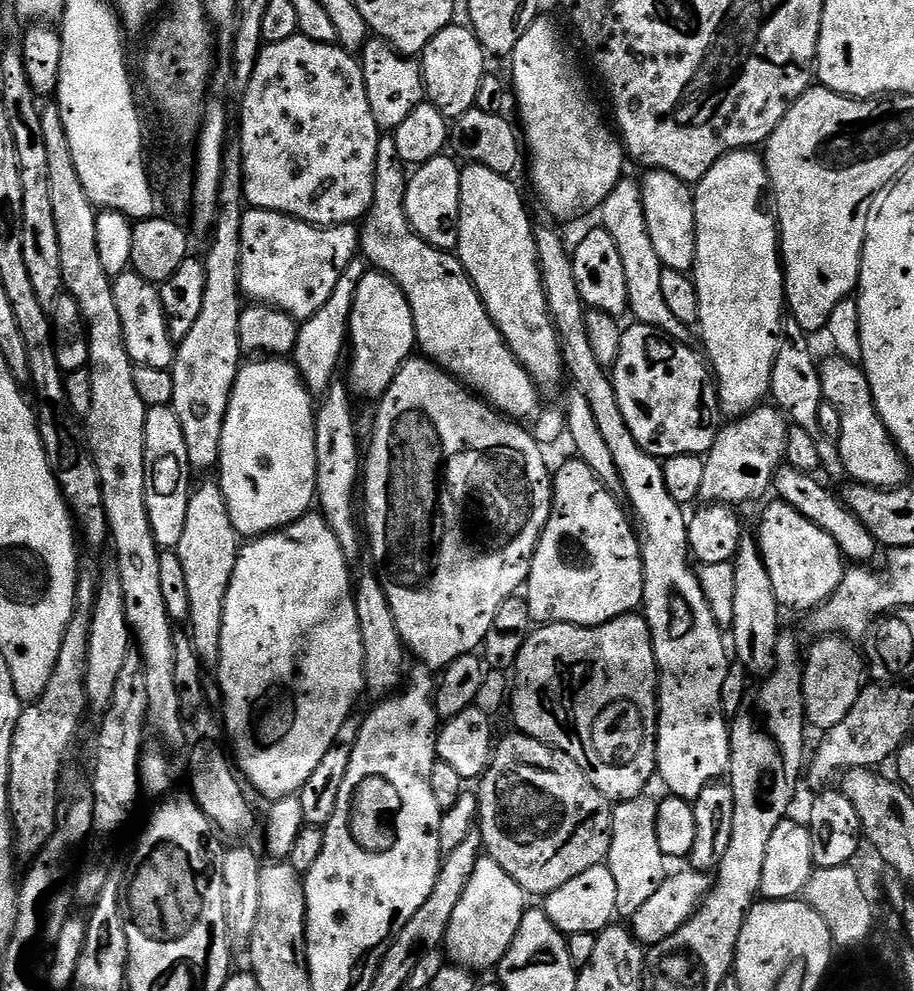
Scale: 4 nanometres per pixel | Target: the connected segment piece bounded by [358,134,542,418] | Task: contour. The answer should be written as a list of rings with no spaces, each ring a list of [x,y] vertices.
[[[381,135],[376,159],[376,193],[372,209],[362,221],[364,229],[361,227],[358,232],[358,248],[363,259],[375,271],[387,274],[406,294],[416,323],[416,343],[427,359],[497,412],[509,418],[535,417],[541,407],[541,393],[508,349],[498,326],[494,326],[459,256],[426,243],[408,225],[404,203],[409,179],[391,135]]]

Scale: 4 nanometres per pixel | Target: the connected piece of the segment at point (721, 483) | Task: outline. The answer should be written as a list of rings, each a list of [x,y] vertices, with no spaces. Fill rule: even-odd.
[[[775,406],[754,408],[744,416],[725,423],[716,436],[714,446],[710,446],[704,456],[706,470],[702,477],[699,499],[705,505],[729,506],[741,506],[751,500],[763,501],[773,487],[777,470],[785,463],[784,439],[788,436],[789,427],[784,413]]]

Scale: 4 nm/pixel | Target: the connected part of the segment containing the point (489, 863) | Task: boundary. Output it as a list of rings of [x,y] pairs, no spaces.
[[[486,854],[481,855],[480,861],[474,866],[474,870],[470,874],[466,886],[461,890],[458,902],[450,914],[450,922],[442,945],[445,957],[459,968],[495,969],[506,954],[506,950],[510,950],[510,946],[514,942],[514,934],[518,934],[518,926],[526,911],[524,900],[526,901],[526,893],[518,886],[518,882],[514,882],[514,878],[510,878],[510,874],[506,874],[506,870],[502,870],[502,866],[498,866],[498,862],[494,862],[494,858],[490,858]]]

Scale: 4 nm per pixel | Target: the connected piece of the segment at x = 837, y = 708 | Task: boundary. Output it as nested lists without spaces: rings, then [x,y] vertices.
[[[824,634],[819,637],[820,641],[806,652],[806,663],[804,664],[804,711],[803,715],[808,716],[808,720],[814,727],[819,730],[827,730],[838,726],[838,722],[842,722],[846,718],[846,714],[850,714],[850,706],[854,706],[854,702],[858,698],[862,687],[860,681],[860,660],[862,664],[862,656],[855,652],[853,645],[845,640],[843,636],[835,634]]]

